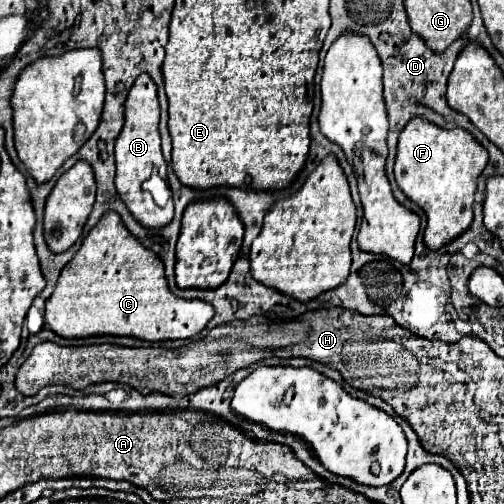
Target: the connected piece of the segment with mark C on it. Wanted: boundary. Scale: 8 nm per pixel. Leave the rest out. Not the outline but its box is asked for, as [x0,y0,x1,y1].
[45,212,213,340]

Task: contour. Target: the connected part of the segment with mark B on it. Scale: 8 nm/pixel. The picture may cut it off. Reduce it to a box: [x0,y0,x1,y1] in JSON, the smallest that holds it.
[115,74,173,228]

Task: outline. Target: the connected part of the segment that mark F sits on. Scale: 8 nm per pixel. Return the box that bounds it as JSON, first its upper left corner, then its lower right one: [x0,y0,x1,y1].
[395,116,487,250]

